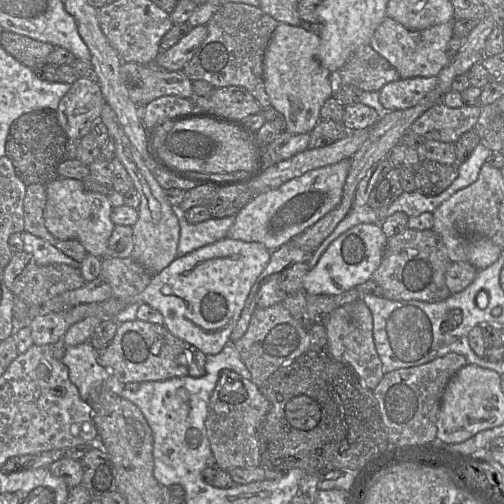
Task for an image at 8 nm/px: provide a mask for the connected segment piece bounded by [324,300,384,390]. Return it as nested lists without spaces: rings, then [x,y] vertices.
[[[362,300],[338,307],[324,323],[328,336],[328,352],[338,361],[350,364],[362,383],[374,390],[384,377],[382,362],[375,348],[373,318],[370,309]]]

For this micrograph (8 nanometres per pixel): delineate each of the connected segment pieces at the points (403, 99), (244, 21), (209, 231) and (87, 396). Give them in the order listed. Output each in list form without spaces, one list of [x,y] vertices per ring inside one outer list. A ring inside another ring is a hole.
[[[437,77],[399,79],[386,84],[379,91],[379,100],[385,112],[416,106],[437,86]]]
[[[223,2],[206,24],[207,36],[182,72],[191,81],[204,80],[214,89],[227,86],[243,87],[262,109],[268,108],[271,103],[264,86],[263,59],[267,44],[278,24],[279,22],[260,7]]]
[[[178,211],[180,235],[177,248],[178,256],[186,255],[198,248],[212,244],[227,236],[235,222],[235,216],[210,218],[191,224],[185,217],[185,212]]]
[[[90,341],[77,346],[66,347],[62,363],[68,367],[69,379],[77,387],[81,398],[89,402],[92,407],[92,396],[111,382],[111,371],[98,363],[97,351]]]

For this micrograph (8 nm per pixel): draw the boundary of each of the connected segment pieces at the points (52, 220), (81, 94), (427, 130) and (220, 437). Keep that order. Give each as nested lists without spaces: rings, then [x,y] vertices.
[[[57,178],[46,185],[46,196],[44,220],[49,232],[60,240],[78,240],[89,254],[103,259],[115,227],[108,195],[86,189],[82,180]]]
[[[82,77],[70,85],[69,91],[60,100],[56,114],[59,124],[69,139],[81,139],[90,132],[94,121],[100,119],[105,104],[99,84],[94,78]]]
[[[438,102],[416,119],[409,131],[427,140],[455,143],[463,133],[474,128],[481,111],[480,105],[450,108],[443,102]]]
[[[223,370],[211,395],[205,421],[213,461],[219,470],[260,466],[259,426],[269,411],[269,402],[258,386],[231,370]]]

